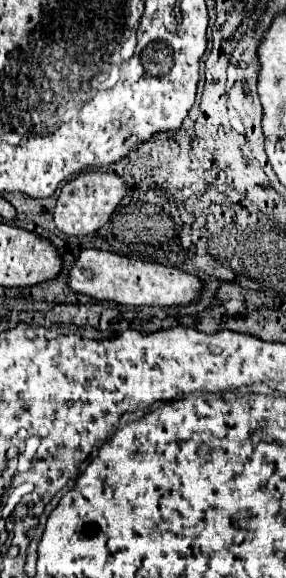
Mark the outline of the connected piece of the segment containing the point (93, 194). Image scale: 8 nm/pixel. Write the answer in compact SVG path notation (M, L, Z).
M86 171L80 173L76 179L68 181L60 189L56 213L54 213L54 223L64 235L90 235L98 231L112 215L112 211L118 207L118 203L126 195L126 185L118 175L110 175L104 171Z

